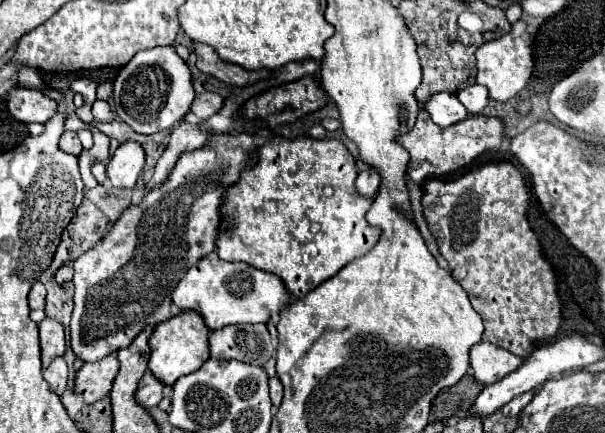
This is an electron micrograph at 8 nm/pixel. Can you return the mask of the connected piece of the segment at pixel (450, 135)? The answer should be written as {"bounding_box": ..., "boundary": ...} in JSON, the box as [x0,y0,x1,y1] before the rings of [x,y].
{"bounding_box":[400,108,506,184],"boundary":[[[420,108],[416,126],[400,136],[400,144],[410,152],[408,172],[412,182],[422,184],[426,178],[440,178],[448,172],[456,172],[470,166],[478,156],[482,156],[488,150],[500,150],[504,138],[506,126],[496,116],[468,116],[462,122],[442,128],[432,122],[430,114],[426,114],[424,108]]]}

